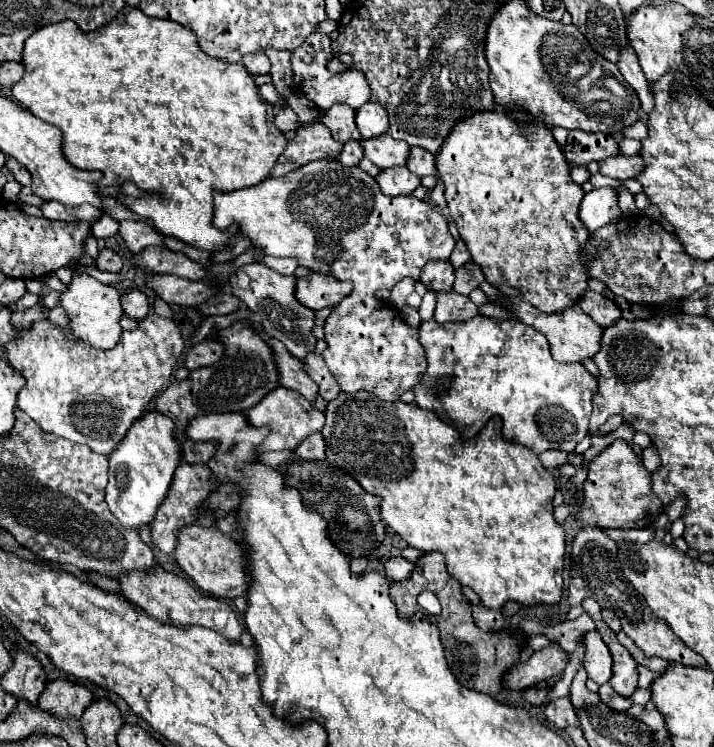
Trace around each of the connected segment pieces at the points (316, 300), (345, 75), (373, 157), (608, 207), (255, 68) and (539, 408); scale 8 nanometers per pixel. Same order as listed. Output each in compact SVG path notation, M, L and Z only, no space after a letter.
M308 274L296 282L296 298L312 310L336 306L352 292L352 282L340 282L328 274Z
M314 32L304 40L304 46L296 48L292 54L292 70L294 70L294 84L296 88L308 98L312 100L318 108L330 108L336 102L348 104L352 108L360 108L362 104L366 104L370 100L370 86L364 78L364 74L356 68L348 68L344 72L330 72L328 70L328 62L334 58L332 50L330 50L330 38L326 34Z
M390 134L360 140L360 146L364 150L364 156L382 170L392 166L404 166L410 152L410 146L406 142L394 140Z
M596 188L584 194L580 204L580 220L590 232L594 232L604 224L618 222L620 218L622 218L622 210L618 206L614 188Z
M264 52L244 56L242 64L250 70L250 74L268 74L270 72L270 60L268 60L268 56Z
M474 316L466 322L438 324L428 320L420 324L420 344L424 346L428 370L424 380L414 388L416 406L434 410L444 422L452 424L464 438L472 438L484 428L492 416L500 416L504 422L504 438L516 444L524 444L534 454L542 454L548 448L574 452L576 444L588 434L590 400L598 386L580 362L560 364L552 358L548 340L518 320L494 320L488 316Z

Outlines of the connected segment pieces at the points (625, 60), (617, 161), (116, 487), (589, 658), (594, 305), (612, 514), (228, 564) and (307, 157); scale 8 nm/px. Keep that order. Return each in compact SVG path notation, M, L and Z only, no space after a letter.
M624 46L624 50L620 52L618 68L620 68L624 80L636 90L636 94L638 94L638 98L642 102L644 114L648 114L654 108L654 98L650 94L648 80L644 78L644 72L640 70L640 64L638 64L638 58L636 58L636 52L632 50L632 46Z
M616 154L616 158L604 158L604 162L598 162L600 174L616 178L616 180L626 180L634 178L644 162L640 156L626 156L626 154Z
M148 410L144 418L132 424L132 430L116 444L116 450L108 456L108 486L106 486L106 502L110 512L126 526L138 528L142 524L150 524L158 504L164 500L166 490L170 486L172 474L180 464L178 444L172 438L174 422L164 418L164 414L156 414L156 410Z
M590 630L584 636L584 668L588 678L596 684L604 684L612 676L612 656L596 630Z
M586 290L578 300L576 300L576 306L582 308L594 322L598 322L602 328L610 326L614 320L618 320L622 314L620 314L620 308L616 306L614 300L606 298L604 294L598 294L598 292L592 292L592 290Z
M614 440L606 450L594 456L586 466L588 466L588 478L582 488L584 500L582 504L578 504L578 512L574 516L580 526L590 524L590 526L600 526L600 528L648 528L654 524L658 514L664 510L660 498L652 490L650 472L644 468L642 458L636 456L630 444L626 444L624 440Z
M182 526L176 532L176 550L172 558L206 594L212 594L216 598L228 598L228 600L246 594L248 578L244 574L244 552L236 542L232 542L214 526L210 528Z
M300 126L296 130L296 136L292 142L288 142L284 154L280 154L272 178L284 176L312 160L324 160L332 158L336 160L342 154L342 142L336 142L332 134L328 134L326 126Z

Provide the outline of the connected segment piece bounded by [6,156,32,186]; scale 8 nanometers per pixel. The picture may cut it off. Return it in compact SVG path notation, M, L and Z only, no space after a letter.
M6 158L6 168L8 168L8 172L22 184L22 186L30 186L32 182L30 182L30 174L28 174L28 170L16 160L16 158Z

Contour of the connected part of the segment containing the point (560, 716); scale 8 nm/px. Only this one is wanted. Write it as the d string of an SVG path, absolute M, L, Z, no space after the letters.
M558 698L554 702L550 702L544 710L548 722L552 722L558 728L566 728L566 726L578 726L578 716L574 712L574 706L570 702L570 698Z

